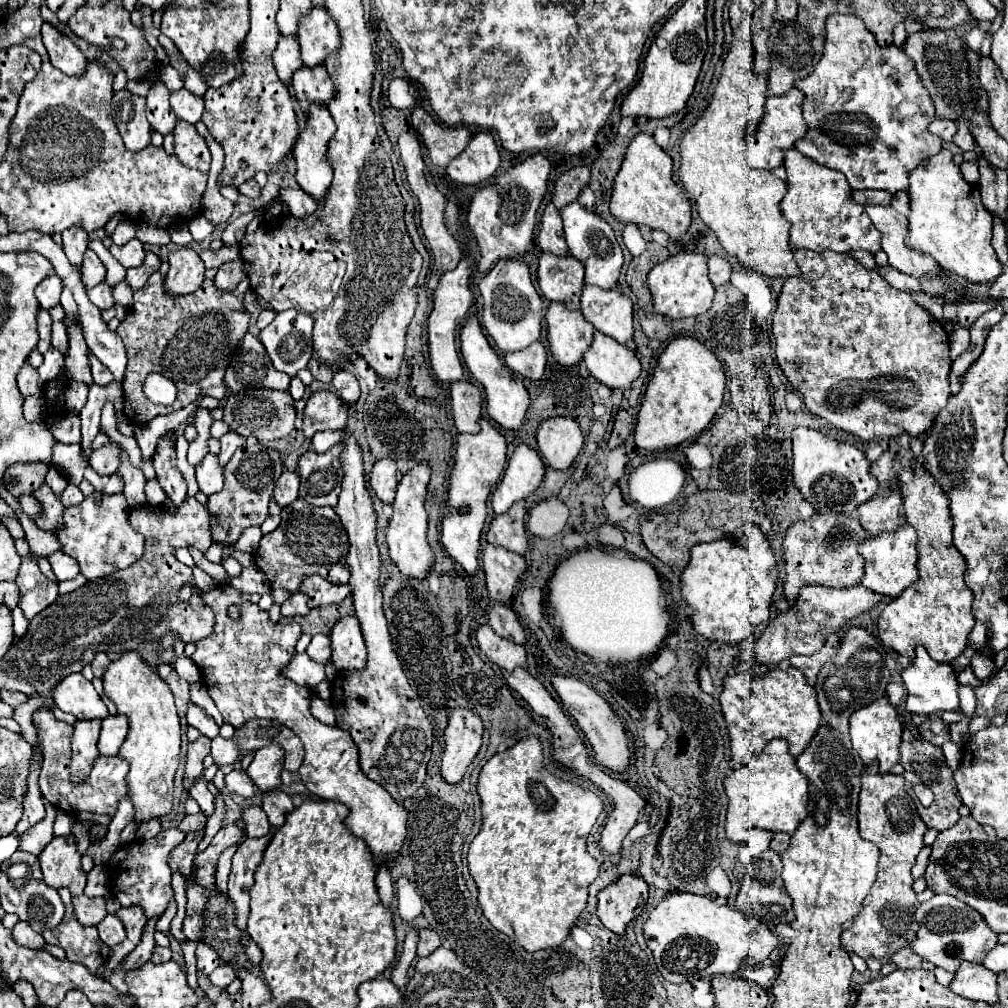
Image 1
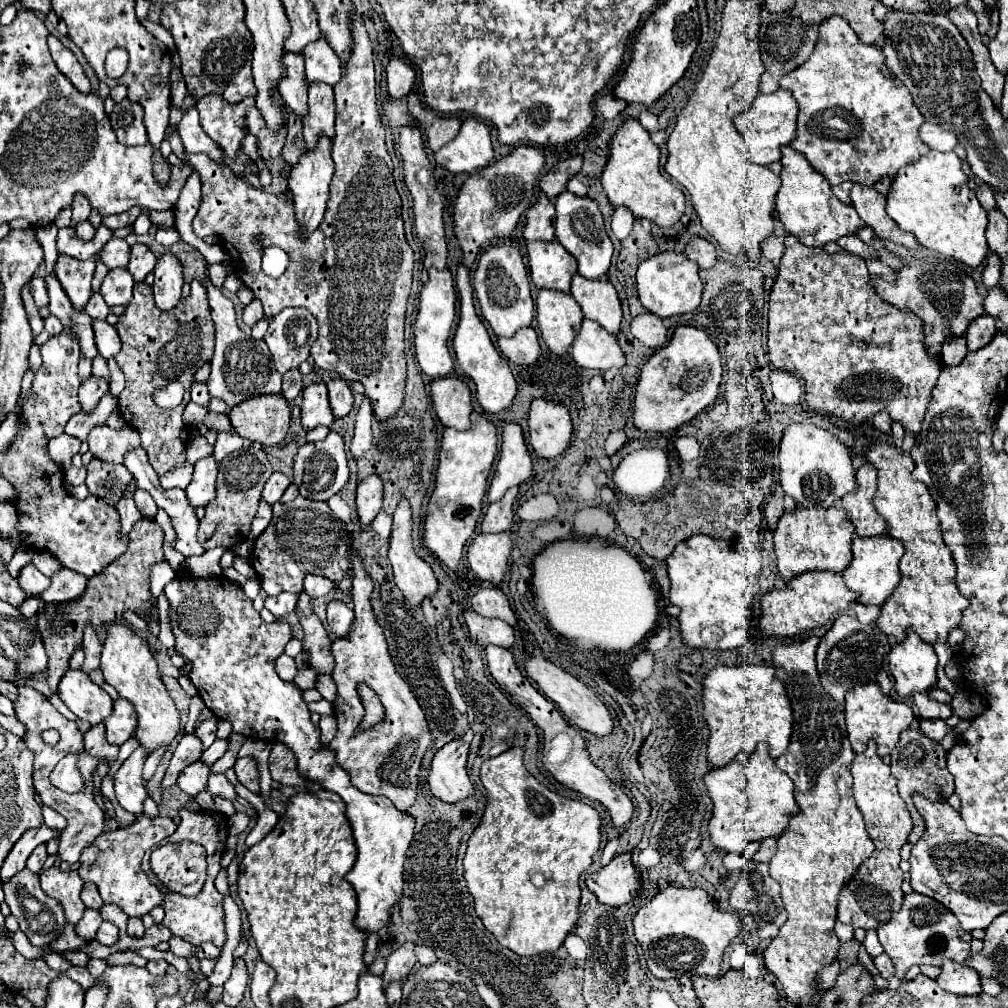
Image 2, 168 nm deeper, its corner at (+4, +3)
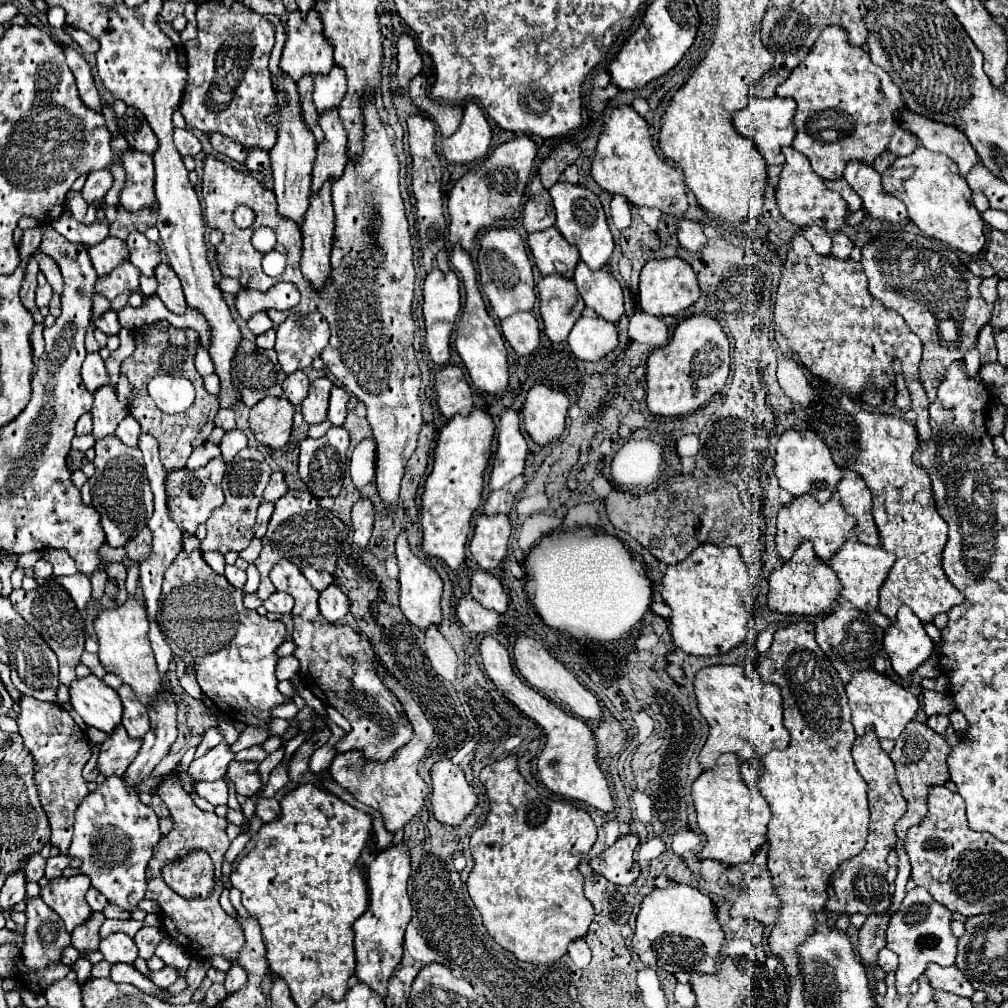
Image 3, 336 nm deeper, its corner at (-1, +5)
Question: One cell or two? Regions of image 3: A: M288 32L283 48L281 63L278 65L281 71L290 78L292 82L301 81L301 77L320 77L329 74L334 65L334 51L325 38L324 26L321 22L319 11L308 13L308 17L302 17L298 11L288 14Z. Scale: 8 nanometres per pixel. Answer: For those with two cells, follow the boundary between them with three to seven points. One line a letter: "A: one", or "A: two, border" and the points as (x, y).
A: one

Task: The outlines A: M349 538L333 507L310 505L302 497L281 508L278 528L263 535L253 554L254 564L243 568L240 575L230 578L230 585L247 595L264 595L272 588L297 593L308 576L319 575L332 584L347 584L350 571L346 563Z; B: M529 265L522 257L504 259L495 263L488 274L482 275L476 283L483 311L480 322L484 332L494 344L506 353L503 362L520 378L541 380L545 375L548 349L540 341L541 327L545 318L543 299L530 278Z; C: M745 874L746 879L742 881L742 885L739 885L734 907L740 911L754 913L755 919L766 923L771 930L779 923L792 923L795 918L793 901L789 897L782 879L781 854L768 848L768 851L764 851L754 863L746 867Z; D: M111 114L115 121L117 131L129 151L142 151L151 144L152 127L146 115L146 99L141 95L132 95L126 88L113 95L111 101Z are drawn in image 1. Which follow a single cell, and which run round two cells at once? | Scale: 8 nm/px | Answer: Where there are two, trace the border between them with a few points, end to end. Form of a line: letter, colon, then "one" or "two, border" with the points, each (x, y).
A: two, border (254, 564), (264, 573), (271, 588)
B: two, border (539, 340), (531, 342), (519, 350), (506, 353)
C: one
D: one

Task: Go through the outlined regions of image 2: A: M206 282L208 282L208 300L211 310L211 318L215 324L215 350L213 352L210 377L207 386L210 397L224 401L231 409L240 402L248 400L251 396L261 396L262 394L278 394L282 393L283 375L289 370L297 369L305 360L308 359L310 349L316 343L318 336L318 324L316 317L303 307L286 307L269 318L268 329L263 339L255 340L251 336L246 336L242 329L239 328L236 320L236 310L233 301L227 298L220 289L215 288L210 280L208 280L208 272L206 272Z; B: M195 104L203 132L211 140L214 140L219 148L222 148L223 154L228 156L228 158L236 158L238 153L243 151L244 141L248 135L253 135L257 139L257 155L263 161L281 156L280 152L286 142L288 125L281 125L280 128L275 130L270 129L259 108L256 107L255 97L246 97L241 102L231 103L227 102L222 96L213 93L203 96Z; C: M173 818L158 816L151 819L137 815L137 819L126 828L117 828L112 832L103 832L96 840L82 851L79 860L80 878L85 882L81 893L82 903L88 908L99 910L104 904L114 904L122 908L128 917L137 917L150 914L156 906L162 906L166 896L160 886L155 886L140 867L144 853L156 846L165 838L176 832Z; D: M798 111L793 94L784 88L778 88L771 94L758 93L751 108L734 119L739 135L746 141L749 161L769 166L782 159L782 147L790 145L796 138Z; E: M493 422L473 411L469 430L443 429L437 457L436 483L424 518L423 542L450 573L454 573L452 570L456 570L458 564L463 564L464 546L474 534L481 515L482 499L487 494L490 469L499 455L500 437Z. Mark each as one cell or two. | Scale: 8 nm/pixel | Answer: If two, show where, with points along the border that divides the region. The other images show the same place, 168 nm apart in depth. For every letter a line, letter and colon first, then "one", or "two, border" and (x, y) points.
A: two, border (263, 338), (274, 367), (282, 375)
B: one
C: two, border (85, 883), (90, 882), (97, 888), (104, 903)
D: one
E: one

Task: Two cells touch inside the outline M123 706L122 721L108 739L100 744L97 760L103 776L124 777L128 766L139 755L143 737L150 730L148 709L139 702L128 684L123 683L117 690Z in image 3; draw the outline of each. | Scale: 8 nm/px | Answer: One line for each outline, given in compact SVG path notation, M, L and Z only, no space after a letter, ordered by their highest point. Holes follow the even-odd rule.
M123 683L117 690L123 706L122 721L129 738L143 739L150 730L148 709L139 702L128 684Z
M123 725L117 726L108 739L100 744L97 760L100 774L106 777L113 775L124 777L128 766L139 755L142 744L142 739L129 738Z

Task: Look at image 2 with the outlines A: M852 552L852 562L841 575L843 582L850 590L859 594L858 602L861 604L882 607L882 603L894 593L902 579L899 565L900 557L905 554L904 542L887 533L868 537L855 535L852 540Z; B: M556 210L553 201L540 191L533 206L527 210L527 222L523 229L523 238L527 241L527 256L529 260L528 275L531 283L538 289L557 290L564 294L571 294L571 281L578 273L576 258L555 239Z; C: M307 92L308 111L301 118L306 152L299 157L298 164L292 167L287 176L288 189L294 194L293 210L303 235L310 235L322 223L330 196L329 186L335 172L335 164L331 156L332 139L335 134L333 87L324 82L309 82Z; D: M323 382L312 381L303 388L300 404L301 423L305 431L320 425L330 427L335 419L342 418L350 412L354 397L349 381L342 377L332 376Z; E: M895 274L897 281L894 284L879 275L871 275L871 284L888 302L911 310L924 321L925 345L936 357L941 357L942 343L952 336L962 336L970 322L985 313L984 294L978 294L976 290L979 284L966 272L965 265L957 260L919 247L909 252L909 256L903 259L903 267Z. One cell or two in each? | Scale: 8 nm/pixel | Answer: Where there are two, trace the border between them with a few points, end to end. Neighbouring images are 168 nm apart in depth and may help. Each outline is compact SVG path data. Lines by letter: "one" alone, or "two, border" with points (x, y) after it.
A: one
B: two, border (555, 239), (551, 241), (532, 240), (527, 242)
C: two, border (331, 139), (325, 133), (321, 133), (317, 137), (315, 144), (306, 149)
D: two, border (326, 380), (327, 396), (335, 418)
E: one

